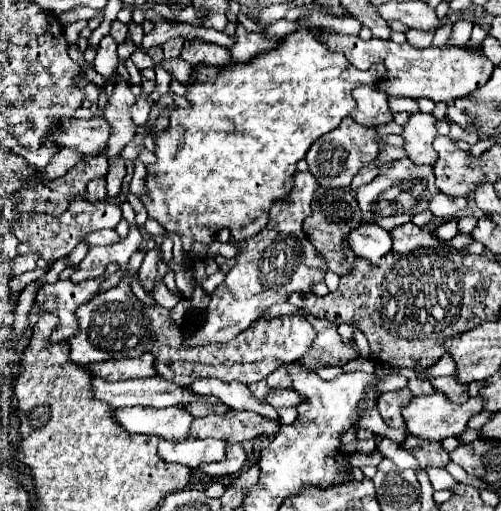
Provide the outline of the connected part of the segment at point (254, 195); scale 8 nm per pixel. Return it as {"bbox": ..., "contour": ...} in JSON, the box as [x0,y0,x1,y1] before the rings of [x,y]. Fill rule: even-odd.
{"bbox":[142,25,386,259],"contour":[[[300,25],[294,33],[286,35],[272,49],[252,57],[248,63],[196,67],[196,85],[188,87],[186,95],[192,109],[174,109],[170,127],[156,139],[154,153],[158,161],[146,167],[148,193],[142,197],[148,217],[156,219],[166,231],[176,233],[190,259],[196,259],[190,253],[194,241],[210,245],[224,227],[230,229],[234,239],[256,235],[266,225],[274,201],[290,193],[296,163],[304,159],[310,145],[336,129],[356,107],[352,91],[360,85],[378,85],[386,81],[386,67],[372,65],[360,71],[344,53],[330,51],[320,35],[320,29]]]}

